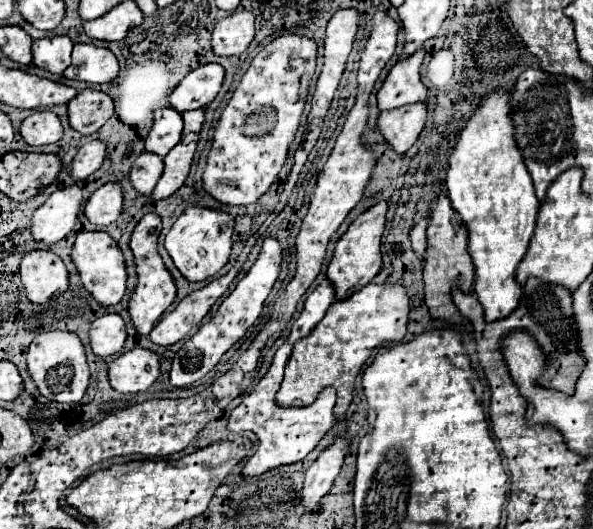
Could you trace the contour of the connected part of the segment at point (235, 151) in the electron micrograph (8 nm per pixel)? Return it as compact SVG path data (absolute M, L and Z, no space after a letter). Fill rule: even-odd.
M282 35L274 39L270 45L266 45L252 61L244 77L240 79L236 91L232 93L232 99L224 107L218 125L214 129L214 141L212 149L206 159L206 167L202 173L202 187L204 191L220 201L222 205L250 205L256 203L268 187L278 177L282 165L286 163L288 147L298 131L302 109L308 97L308 87L316 69L316 49L318 45L300 35Z

